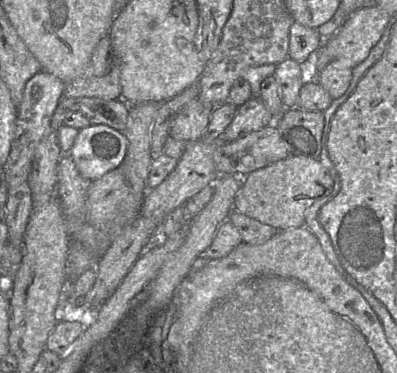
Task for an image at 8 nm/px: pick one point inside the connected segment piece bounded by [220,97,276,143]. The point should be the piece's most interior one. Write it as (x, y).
(252, 116)

